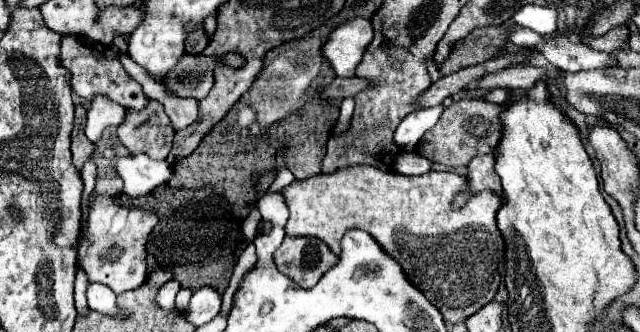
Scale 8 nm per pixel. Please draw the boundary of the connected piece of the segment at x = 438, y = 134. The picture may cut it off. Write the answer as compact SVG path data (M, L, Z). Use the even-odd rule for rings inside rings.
M476 98L454 102L450 108L442 112L438 124L424 134L424 138L416 146L416 152L436 164L444 164L450 168L466 166L474 156L480 154L490 154L490 152L494 154L494 148L502 138L502 126L500 126L502 106L504 104L492 104Z

